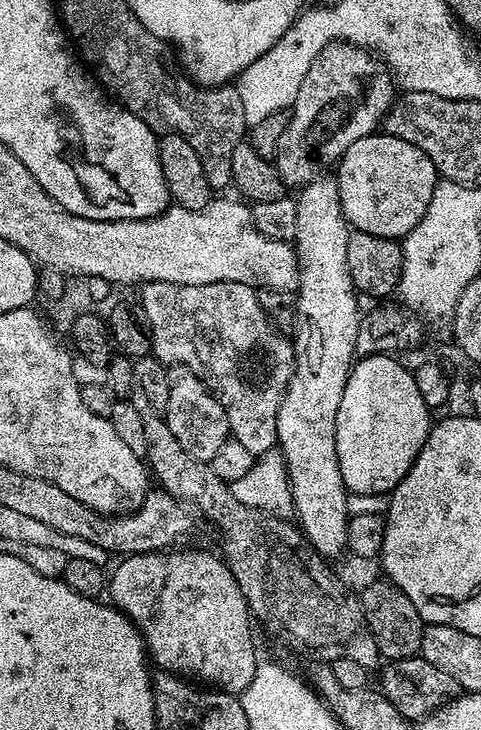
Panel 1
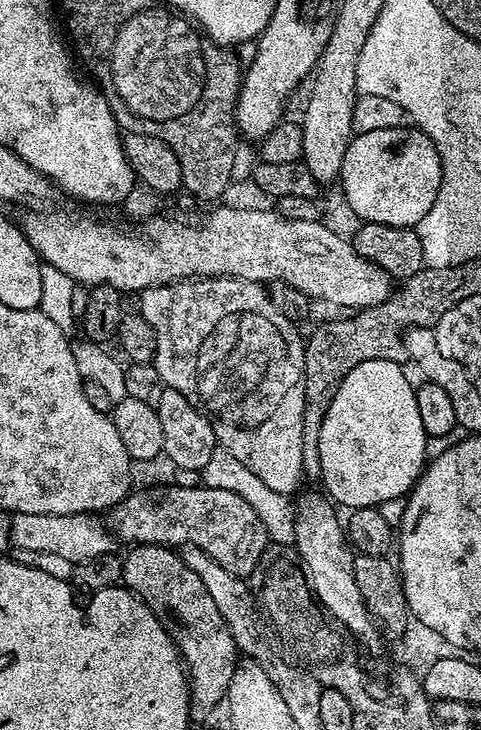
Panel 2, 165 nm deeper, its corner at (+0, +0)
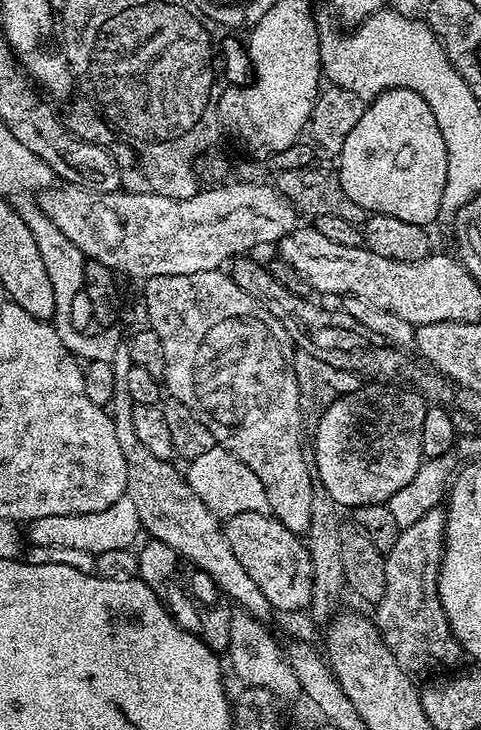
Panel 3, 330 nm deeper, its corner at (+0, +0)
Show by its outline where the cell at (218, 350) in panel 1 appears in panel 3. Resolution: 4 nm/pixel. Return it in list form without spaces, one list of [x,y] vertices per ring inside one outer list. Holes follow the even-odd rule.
[[[227,271],[199,272],[155,276],[147,285],[148,297],[144,308],[148,311],[147,323],[162,338],[162,354],[166,358],[163,387],[171,399],[186,406],[210,430],[219,447],[230,450],[254,474],[266,490],[271,515],[286,530],[297,534],[308,531],[310,522],[310,474],[302,462],[305,441],[300,441],[300,391],[296,372],[292,368],[294,347],[289,329],[279,316],[269,312],[232,281]]]

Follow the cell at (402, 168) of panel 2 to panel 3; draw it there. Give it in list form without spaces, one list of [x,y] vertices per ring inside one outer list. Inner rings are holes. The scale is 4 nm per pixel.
[[[395,88],[394,90],[386,90],[381,96],[375,97],[365,107],[362,118],[358,120],[358,126],[354,126],[354,130],[350,130],[350,134],[346,134],[346,142],[338,154],[338,160],[340,160],[338,171],[342,182],[342,190],[346,190],[346,194],[350,194],[352,201],[359,208],[364,209],[365,213],[389,216],[390,218],[402,218],[402,222],[414,222],[425,226],[431,225],[431,220],[435,216],[439,217],[441,215],[442,194],[446,190],[446,182],[448,181],[446,142],[442,142],[442,130],[438,130],[438,118],[434,118],[434,110],[430,110],[430,106],[426,106],[426,102],[414,90]]]

